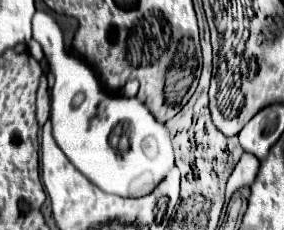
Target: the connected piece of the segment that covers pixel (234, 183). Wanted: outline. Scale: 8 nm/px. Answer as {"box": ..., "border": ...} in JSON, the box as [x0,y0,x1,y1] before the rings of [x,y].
{"box":[227,152,259,200],"border":[[[249,152],[243,154],[241,160],[239,160],[239,164],[235,166],[233,174],[229,176],[229,182],[227,182],[227,200],[241,186],[251,186],[253,180],[255,180],[255,176],[257,176],[257,170],[259,170],[259,160],[255,156],[251,156]]]}

